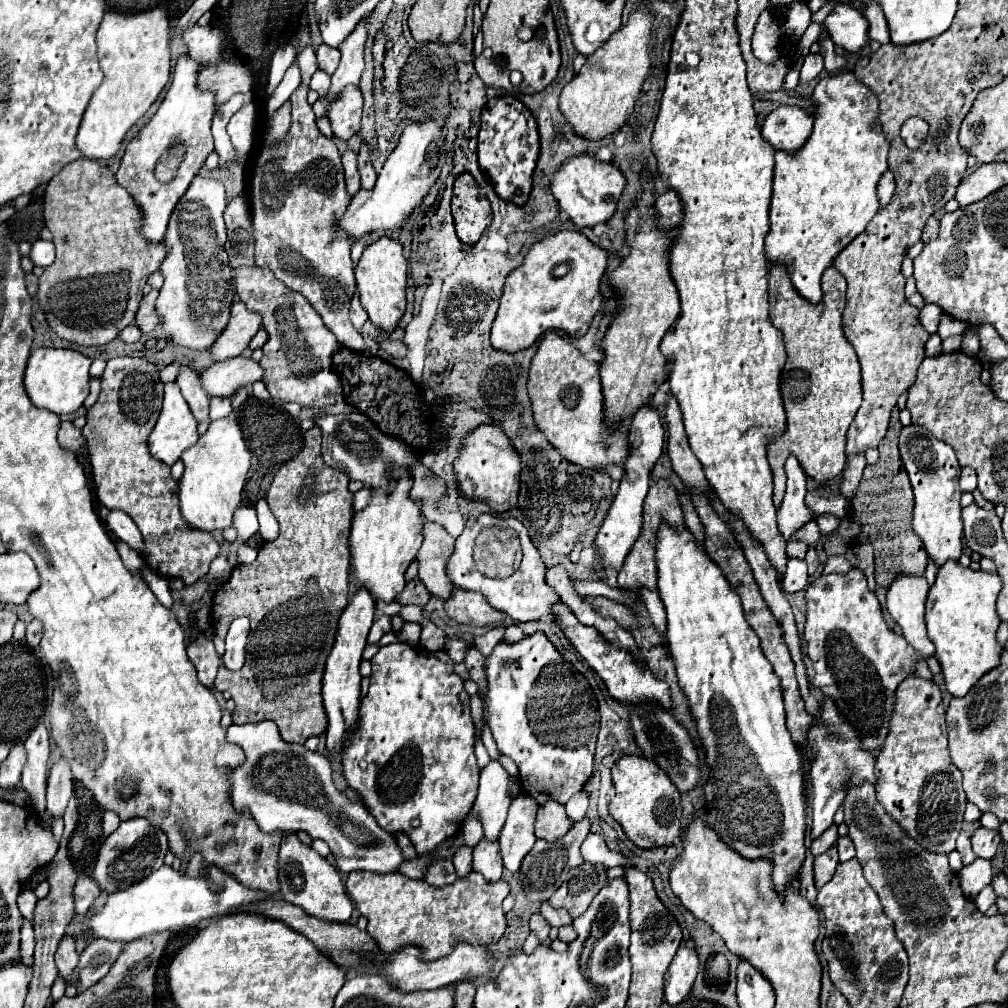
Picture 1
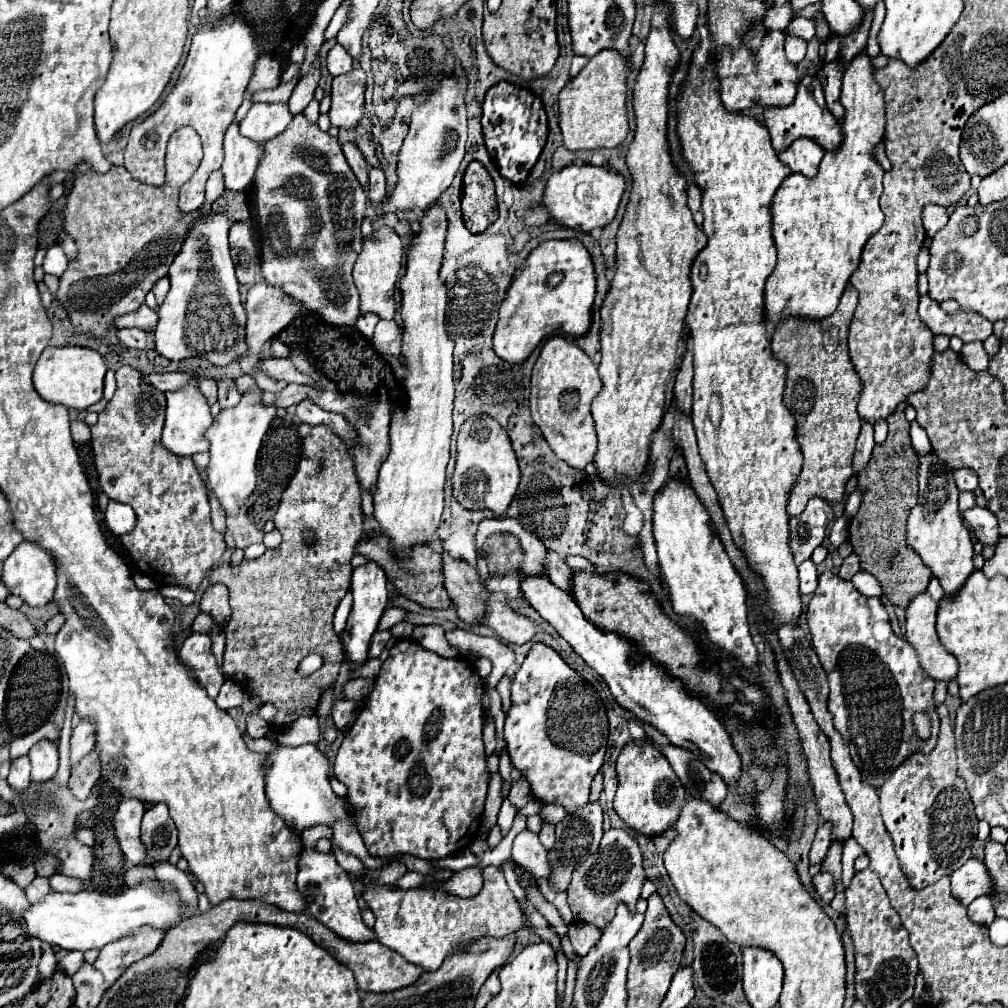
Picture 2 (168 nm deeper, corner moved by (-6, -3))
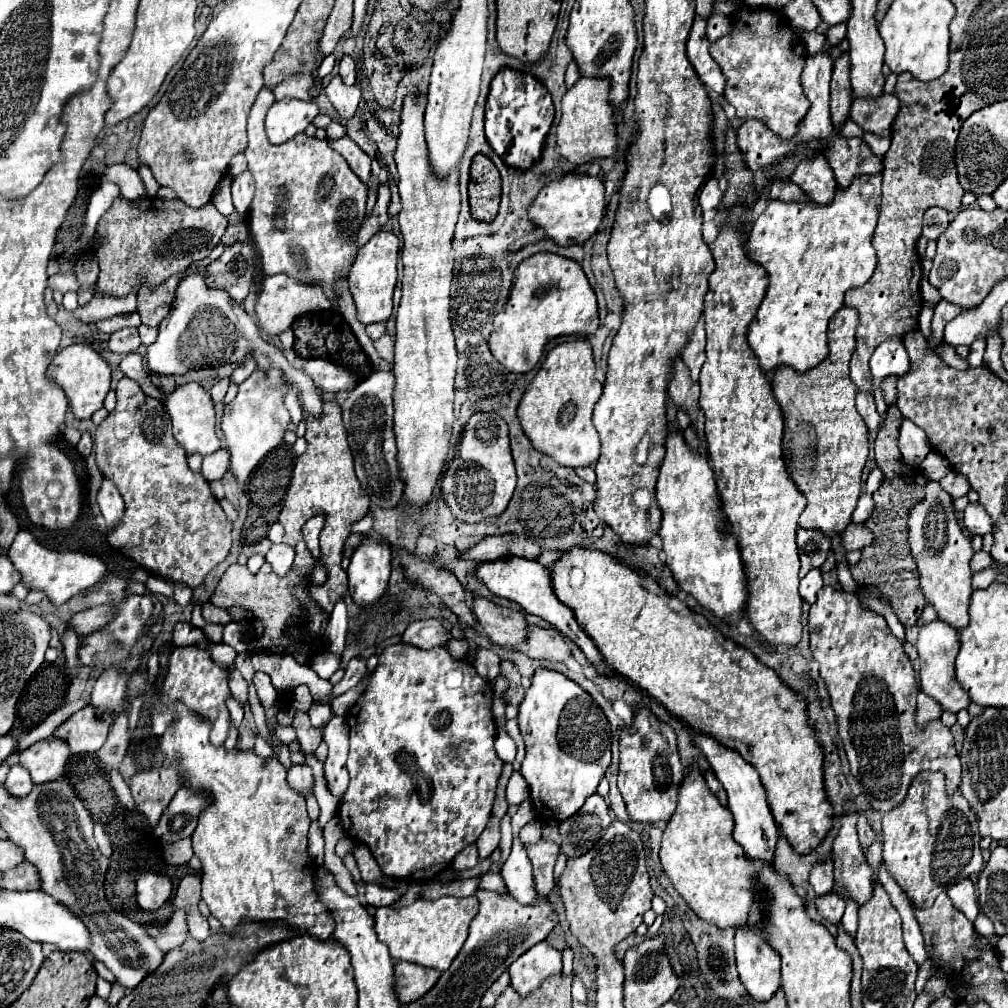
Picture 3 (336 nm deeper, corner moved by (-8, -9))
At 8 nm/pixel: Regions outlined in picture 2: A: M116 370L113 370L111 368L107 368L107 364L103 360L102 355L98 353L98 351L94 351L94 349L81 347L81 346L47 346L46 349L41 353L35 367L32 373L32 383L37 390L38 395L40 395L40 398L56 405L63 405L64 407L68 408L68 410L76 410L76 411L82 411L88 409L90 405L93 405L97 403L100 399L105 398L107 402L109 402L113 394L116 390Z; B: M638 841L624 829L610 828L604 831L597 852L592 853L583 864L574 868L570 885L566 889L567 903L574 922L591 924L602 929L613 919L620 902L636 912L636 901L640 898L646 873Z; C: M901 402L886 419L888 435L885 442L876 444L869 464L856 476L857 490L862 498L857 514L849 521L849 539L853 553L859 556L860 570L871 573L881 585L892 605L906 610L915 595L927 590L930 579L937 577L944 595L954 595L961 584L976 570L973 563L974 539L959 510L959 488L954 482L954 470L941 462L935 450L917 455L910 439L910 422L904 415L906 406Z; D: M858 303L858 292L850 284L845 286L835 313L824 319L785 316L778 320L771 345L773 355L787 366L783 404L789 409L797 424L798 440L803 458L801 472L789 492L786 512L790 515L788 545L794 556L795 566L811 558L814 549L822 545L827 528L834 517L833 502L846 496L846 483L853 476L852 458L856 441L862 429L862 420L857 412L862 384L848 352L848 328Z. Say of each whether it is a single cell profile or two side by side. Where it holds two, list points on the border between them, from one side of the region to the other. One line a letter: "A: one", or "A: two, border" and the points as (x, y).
A: two, border (108, 368), (103, 377), (103, 397)
B: one
C: two, border (918, 455), (917, 502), (908, 512), (905, 520), (905, 542), (918, 555), (932, 576)
D: two, border (830, 504), (820, 496), (813, 495), (806, 502), (801, 512), (790, 517)

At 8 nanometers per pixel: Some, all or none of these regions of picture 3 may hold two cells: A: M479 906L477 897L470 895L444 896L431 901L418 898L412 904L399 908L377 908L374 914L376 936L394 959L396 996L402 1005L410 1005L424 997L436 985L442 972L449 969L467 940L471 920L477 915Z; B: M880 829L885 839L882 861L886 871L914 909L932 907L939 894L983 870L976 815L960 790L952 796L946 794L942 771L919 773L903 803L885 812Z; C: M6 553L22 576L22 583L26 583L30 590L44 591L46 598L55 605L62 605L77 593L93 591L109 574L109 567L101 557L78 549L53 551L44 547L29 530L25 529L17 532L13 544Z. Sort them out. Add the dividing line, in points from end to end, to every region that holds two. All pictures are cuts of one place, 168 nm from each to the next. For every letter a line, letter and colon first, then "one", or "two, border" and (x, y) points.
A: two, border (394, 962), (406, 960), (415, 962), (420, 966), (436, 968), (441, 972)
B: one
C: one

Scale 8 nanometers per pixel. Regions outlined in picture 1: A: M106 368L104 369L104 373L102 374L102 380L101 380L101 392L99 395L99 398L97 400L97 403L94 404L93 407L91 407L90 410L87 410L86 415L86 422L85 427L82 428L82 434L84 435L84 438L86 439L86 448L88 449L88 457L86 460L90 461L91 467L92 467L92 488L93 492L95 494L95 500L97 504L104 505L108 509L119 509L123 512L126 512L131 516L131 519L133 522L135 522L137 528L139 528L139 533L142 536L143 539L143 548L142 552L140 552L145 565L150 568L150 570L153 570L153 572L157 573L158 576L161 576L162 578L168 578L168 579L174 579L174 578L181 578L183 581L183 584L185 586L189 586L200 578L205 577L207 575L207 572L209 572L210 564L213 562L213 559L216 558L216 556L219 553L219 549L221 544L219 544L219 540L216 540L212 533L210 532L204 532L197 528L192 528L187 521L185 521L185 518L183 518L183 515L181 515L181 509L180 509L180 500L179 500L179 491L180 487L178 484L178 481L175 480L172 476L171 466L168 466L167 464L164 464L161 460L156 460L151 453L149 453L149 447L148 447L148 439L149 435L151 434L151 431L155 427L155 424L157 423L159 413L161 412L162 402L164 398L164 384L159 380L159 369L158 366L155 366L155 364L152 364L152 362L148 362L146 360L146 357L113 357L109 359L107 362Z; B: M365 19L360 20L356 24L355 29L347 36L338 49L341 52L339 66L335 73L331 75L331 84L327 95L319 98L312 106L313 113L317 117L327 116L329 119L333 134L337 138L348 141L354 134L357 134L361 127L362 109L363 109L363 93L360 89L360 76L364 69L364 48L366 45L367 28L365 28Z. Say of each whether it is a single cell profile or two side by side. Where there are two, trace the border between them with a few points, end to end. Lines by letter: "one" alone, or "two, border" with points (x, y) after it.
A: one
B: two, border (358, 85), (348, 84), (345, 86), (327, 105), (326, 115)

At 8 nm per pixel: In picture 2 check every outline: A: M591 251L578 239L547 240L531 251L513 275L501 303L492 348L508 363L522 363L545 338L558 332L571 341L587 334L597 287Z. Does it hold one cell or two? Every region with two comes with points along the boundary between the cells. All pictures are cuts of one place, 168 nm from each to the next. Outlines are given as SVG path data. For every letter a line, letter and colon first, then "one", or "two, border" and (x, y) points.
A: one

